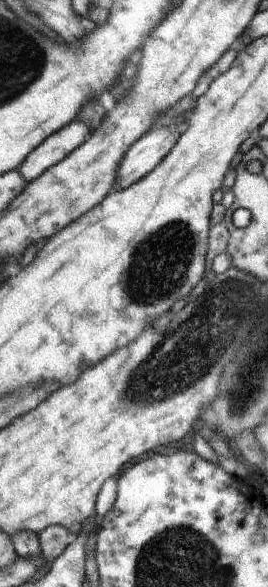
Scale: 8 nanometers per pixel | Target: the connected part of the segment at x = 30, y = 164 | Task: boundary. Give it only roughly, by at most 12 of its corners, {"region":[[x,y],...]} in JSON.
{"region":[[72,120],[40,143],[18,168],[29,183],[90,134]]}

